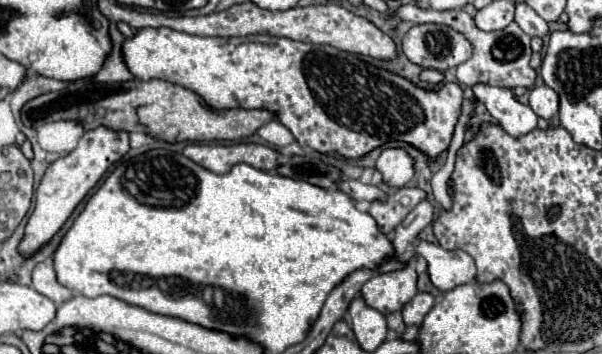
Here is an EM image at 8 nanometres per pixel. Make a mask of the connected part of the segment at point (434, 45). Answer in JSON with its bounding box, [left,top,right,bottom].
[402,25,472,71]

